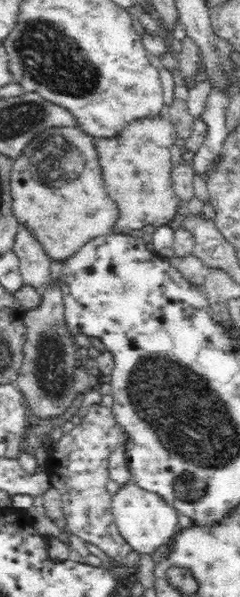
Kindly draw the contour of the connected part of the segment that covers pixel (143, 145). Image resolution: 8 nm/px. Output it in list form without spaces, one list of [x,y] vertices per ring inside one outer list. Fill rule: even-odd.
[[[160,115],[154,118],[141,118],[130,121],[126,128],[118,136],[110,138],[96,138],[100,165],[104,184],[110,192],[110,198],[114,200],[119,210],[119,217],[112,229],[114,234],[130,234],[134,230],[142,230],[144,226],[154,226],[160,228],[169,226],[170,222],[178,216],[178,208],[183,204],[182,200],[172,184],[172,176],[178,172],[172,166],[172,152],[170,148],[179,142],[176,127],[167,119]]]

